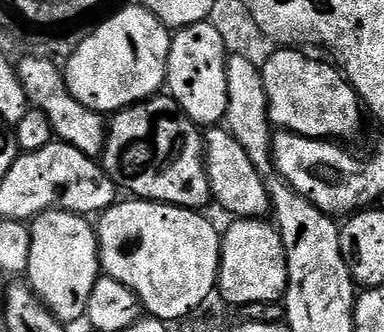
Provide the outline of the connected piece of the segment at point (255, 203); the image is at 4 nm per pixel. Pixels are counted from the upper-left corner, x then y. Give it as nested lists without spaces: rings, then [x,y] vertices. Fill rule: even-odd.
[[[212,127],[203,134],[204,170],[210,183],[211,200],[217,201],[222,208],[236,219],[255,217],[264,219],[269,216],[272,203],[264,186],[264,180],[255,170],[246,150],[238,143],[227,127]]]

